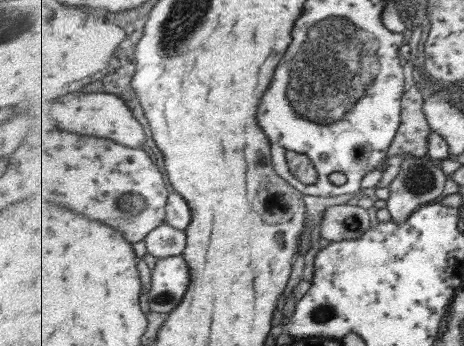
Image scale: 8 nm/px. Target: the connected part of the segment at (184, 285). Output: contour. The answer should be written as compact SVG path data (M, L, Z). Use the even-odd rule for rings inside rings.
M183 254L159 259L147 293L151 310L173 312L186 296L191 281L191 270Z

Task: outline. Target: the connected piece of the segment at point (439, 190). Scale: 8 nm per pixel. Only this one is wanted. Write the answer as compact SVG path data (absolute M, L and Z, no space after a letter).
M429 154L421 158L413 156L403 161L399 175L389 185L390 197L386 200L386 208L390 210L393 221L407 221L414 214L414 210L417 211L423 204L433 203L435 198L443 194L447 175L443 173L438 163L439 160L433 159Z

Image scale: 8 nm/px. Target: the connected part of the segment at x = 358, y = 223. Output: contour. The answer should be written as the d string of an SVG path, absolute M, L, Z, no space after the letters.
M339 204L327 208L321 220L320 235L323 243L359 239L371 229L371 216L365 208Z

